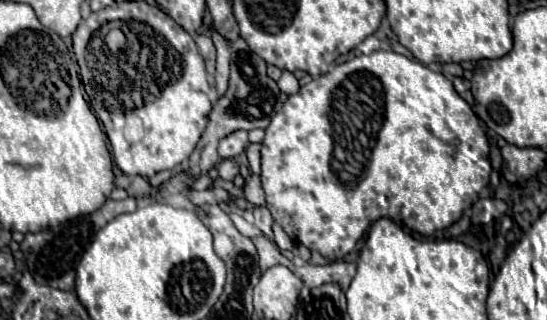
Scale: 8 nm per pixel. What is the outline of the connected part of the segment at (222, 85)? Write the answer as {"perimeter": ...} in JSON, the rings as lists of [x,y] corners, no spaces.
{"perimeter":[[[212,30],[212,40],[214,40],[216,52],[218,52],[216,76],[214,76],[216,78],[216,92],[218,92],[218,98],[222,98],[228,88],[228,78],[230,78],[230,48],[228,48],[228,42],[216,30]]]}

